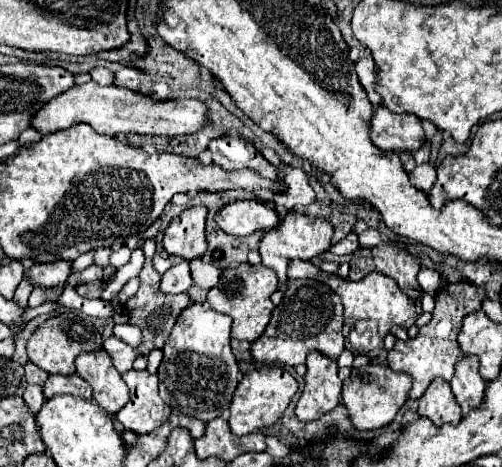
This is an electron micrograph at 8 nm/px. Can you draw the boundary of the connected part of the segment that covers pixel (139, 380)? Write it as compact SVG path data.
M134 371L122 375L130 387L130 401L114 415L126 431L132 433L150 433L154 427L166 423L170 407L158 395L158 377L148 371Z

